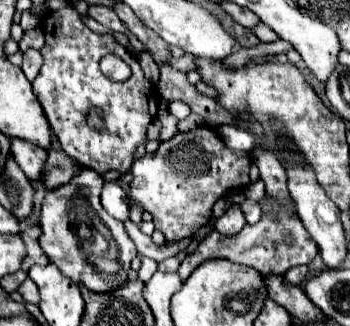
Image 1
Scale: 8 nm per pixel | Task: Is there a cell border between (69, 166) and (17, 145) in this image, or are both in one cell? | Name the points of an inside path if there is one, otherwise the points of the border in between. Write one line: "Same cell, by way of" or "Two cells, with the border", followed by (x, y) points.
Two cells, with the border (38, 181), (41, 176), (42, 168), (44, 167), (44, 164), (46, 163), (48, 157), (47, 149)

